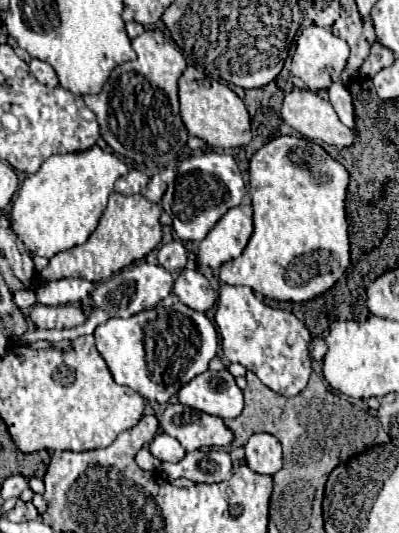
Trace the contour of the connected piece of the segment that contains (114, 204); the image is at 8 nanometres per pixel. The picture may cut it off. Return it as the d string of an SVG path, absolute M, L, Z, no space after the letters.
M111 192L109 204L99 220L97 230L89 236L89 240L81 246L75 246L71 250L59 252L49 260L49 266L37 274L40 281L55 281L59 278L83 278L95 282L107 280L113 272L119 272L121 268L133 264L135 260L145 258L159 242L162 241L162 225L159 224L159 216L162 209L149 202L145 196L125 196Z

